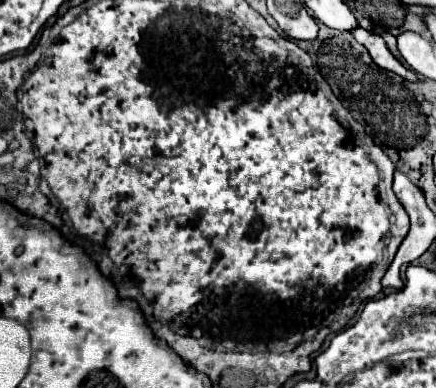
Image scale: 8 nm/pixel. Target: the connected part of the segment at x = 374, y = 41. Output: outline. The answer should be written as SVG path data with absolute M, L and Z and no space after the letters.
M355 28L355 30L351 30L351 34L355 36L357 42L361 42L361 44L369 50L373 62L375 62L379 68L389 70L389 72L395 72L395 74L403 76L405 80L417 82L417 74L415 74L413 70L409 70L407 66L403 66L403 64L389 52L385 40L383 40L379 34L373 34L373 32L363 30L363 28Z

